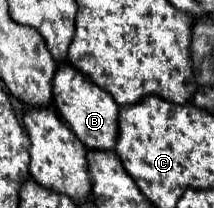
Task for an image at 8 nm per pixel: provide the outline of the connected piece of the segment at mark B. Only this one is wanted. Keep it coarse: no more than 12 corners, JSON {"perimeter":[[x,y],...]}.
{"perimeter":[[69,63],[53,105],[77,139],[113,151],[119,105]]}

